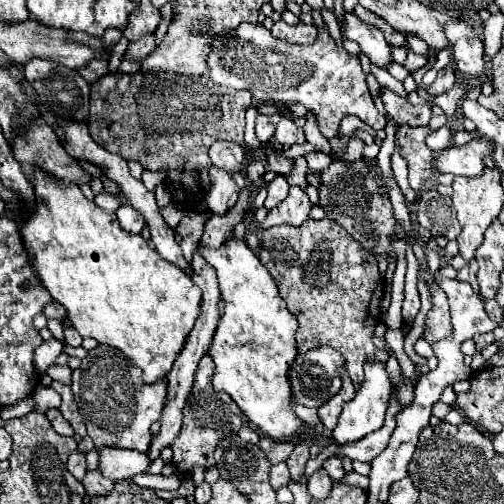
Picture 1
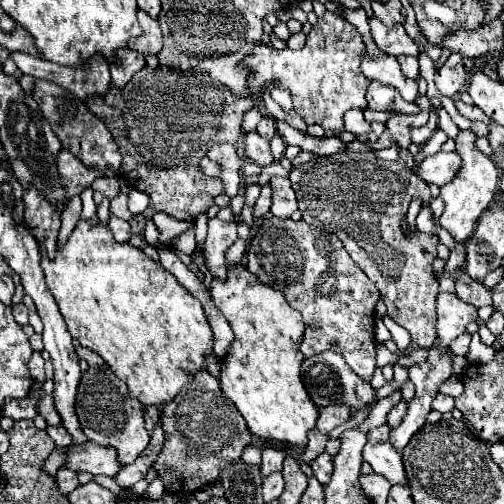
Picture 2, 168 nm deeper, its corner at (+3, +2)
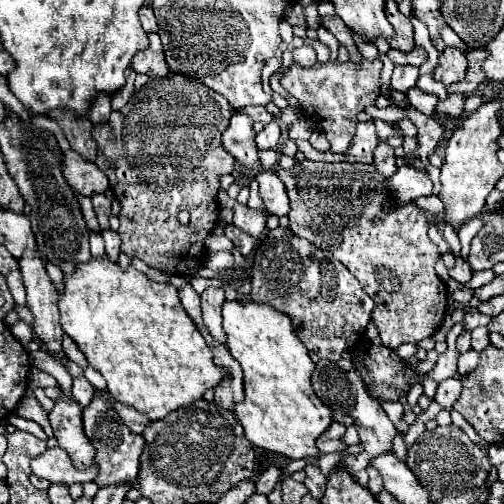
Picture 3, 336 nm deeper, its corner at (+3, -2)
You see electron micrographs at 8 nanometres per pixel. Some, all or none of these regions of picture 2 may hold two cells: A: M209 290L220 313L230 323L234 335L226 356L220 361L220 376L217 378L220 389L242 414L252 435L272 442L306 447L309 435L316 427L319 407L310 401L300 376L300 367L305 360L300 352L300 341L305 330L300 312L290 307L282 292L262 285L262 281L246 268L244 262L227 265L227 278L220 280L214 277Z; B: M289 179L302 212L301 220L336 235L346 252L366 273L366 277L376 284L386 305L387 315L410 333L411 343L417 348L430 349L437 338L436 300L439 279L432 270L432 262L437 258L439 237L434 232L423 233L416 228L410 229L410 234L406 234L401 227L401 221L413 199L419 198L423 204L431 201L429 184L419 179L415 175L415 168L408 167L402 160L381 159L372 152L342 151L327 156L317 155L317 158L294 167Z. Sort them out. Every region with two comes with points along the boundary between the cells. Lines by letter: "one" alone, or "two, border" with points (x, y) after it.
A: one
B: one

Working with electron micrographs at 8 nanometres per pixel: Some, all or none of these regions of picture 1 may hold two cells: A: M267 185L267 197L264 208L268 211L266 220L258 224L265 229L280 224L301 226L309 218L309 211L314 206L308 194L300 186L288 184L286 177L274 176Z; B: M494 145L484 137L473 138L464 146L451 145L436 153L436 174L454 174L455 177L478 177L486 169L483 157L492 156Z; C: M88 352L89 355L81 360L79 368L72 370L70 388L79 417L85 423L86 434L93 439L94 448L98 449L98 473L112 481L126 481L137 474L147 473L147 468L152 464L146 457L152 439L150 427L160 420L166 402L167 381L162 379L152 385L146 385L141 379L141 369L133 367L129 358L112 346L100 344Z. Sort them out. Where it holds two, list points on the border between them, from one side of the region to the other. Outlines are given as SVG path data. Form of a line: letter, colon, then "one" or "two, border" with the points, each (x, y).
A: two, border (290, 185), (286, 196), (268, 211)
B: one
C: two, border (97, 448), (104, 446), (121, 447), (145, 453)

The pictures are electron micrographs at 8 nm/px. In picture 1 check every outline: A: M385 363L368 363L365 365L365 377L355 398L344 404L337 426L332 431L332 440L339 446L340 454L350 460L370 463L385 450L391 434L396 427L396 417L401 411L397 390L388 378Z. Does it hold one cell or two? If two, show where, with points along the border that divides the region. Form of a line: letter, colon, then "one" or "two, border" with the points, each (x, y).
A: two, border (393, 388), (390, 392), (383, 423), (367, 435), (355, 441), (339, 445)

